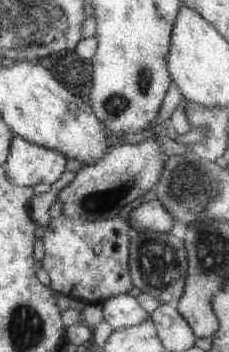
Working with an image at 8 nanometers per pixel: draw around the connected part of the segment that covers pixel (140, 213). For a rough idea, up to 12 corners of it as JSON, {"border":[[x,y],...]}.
{"border":[[157,199],[127,214],[132,232],[168,232],[175,224]]}

